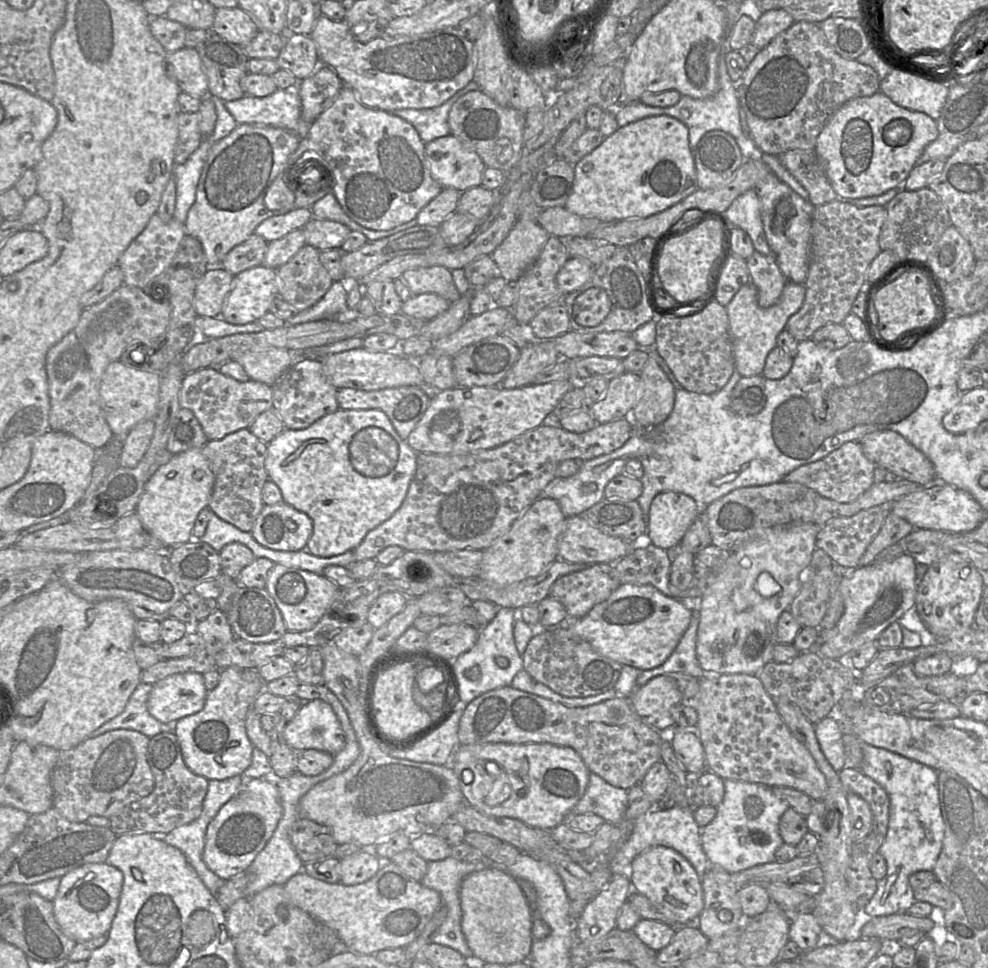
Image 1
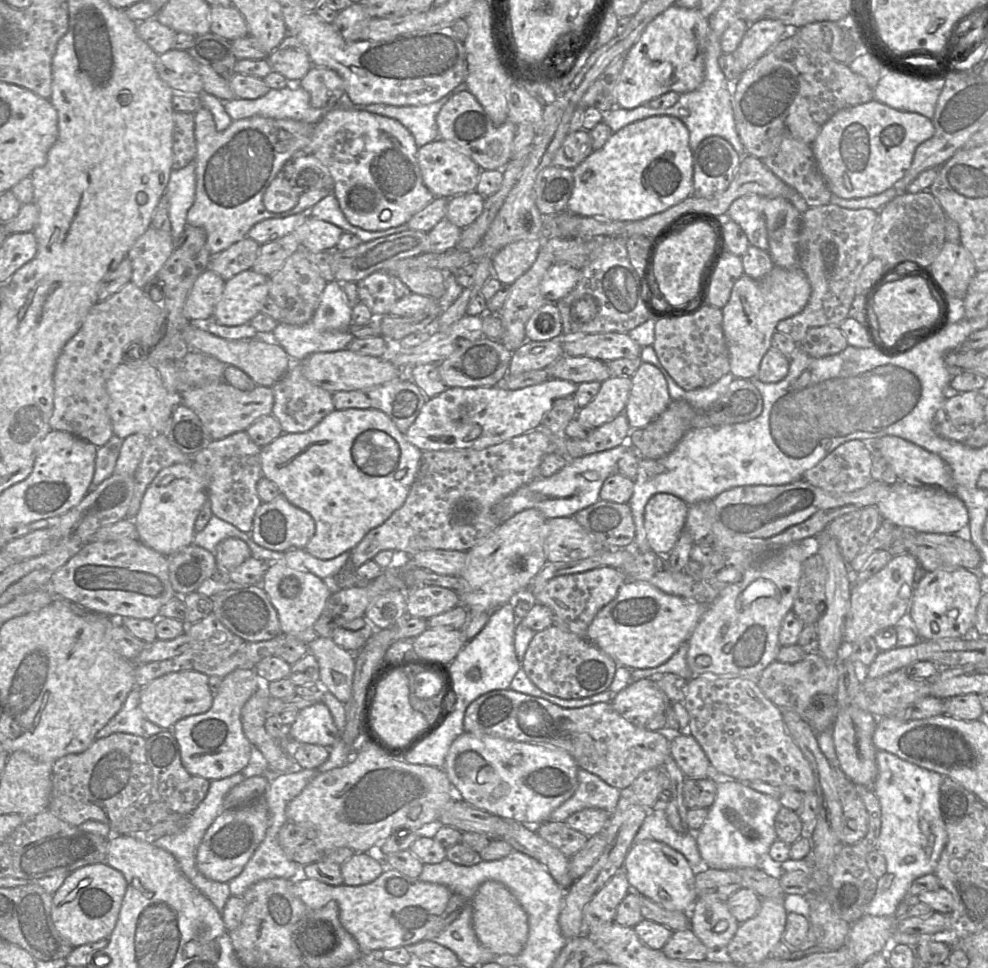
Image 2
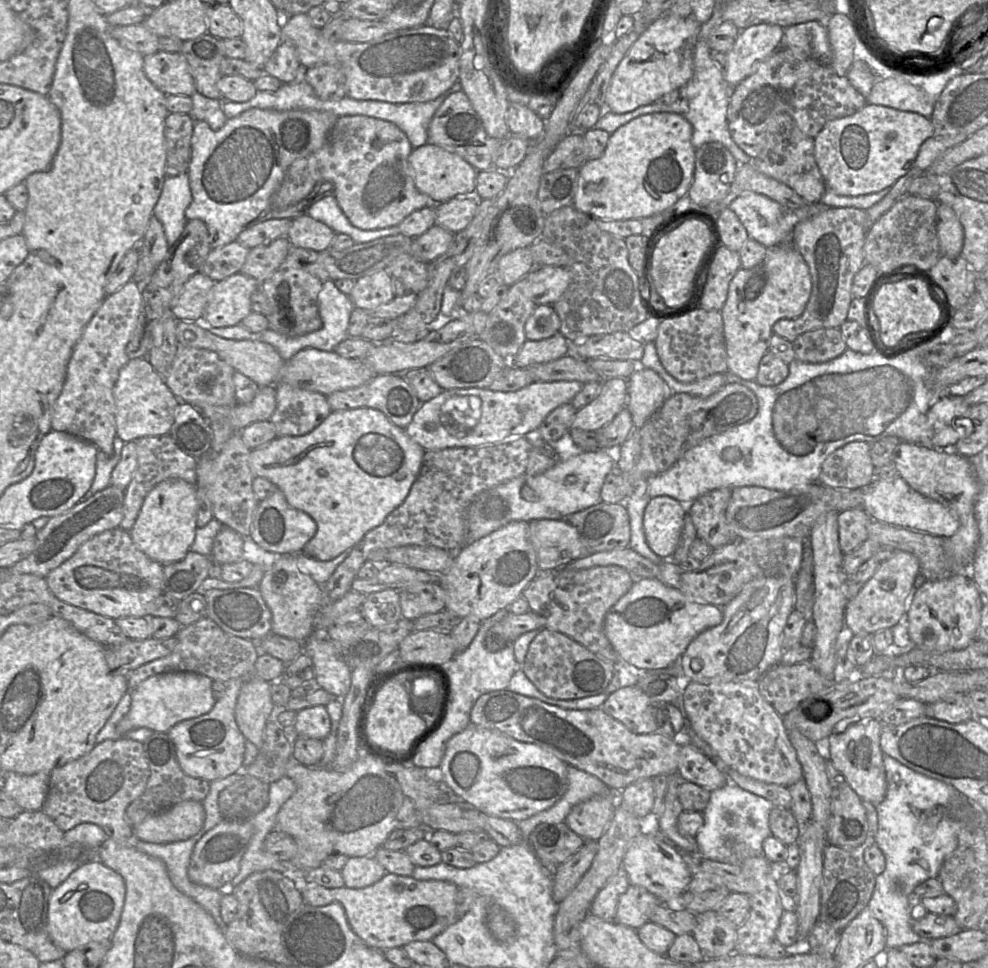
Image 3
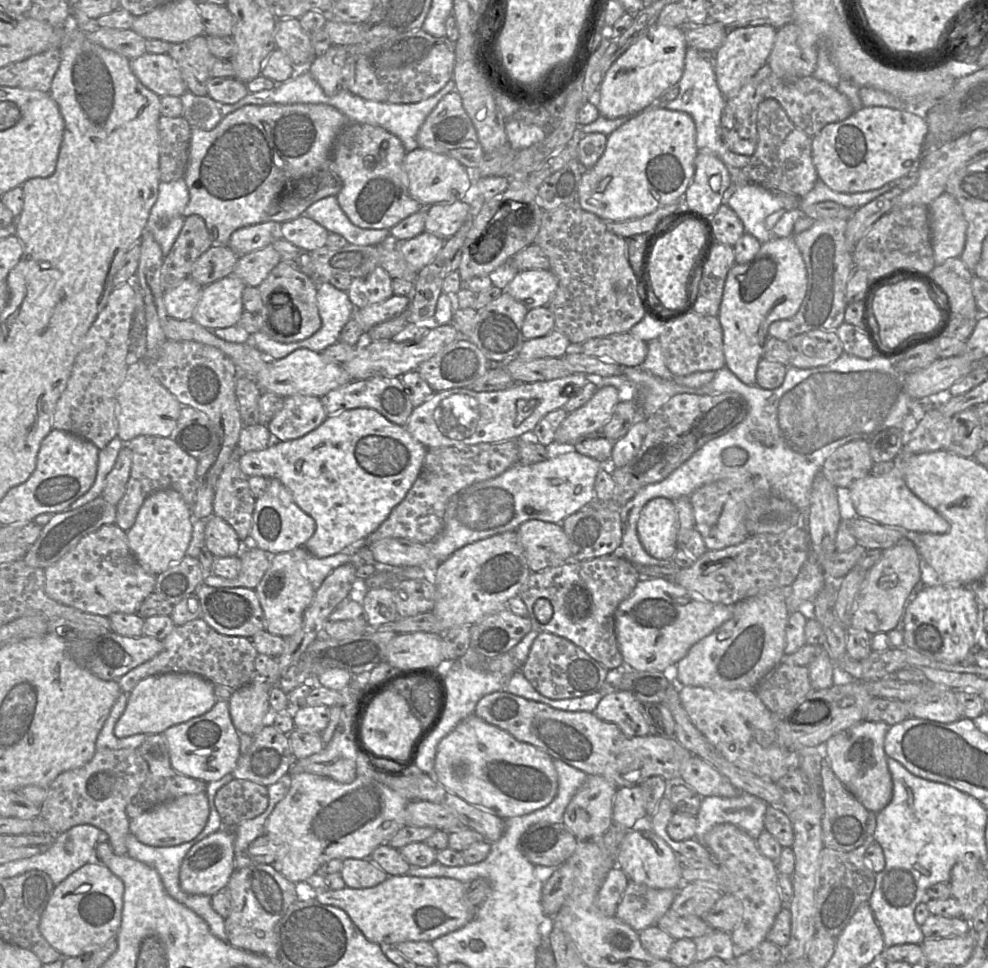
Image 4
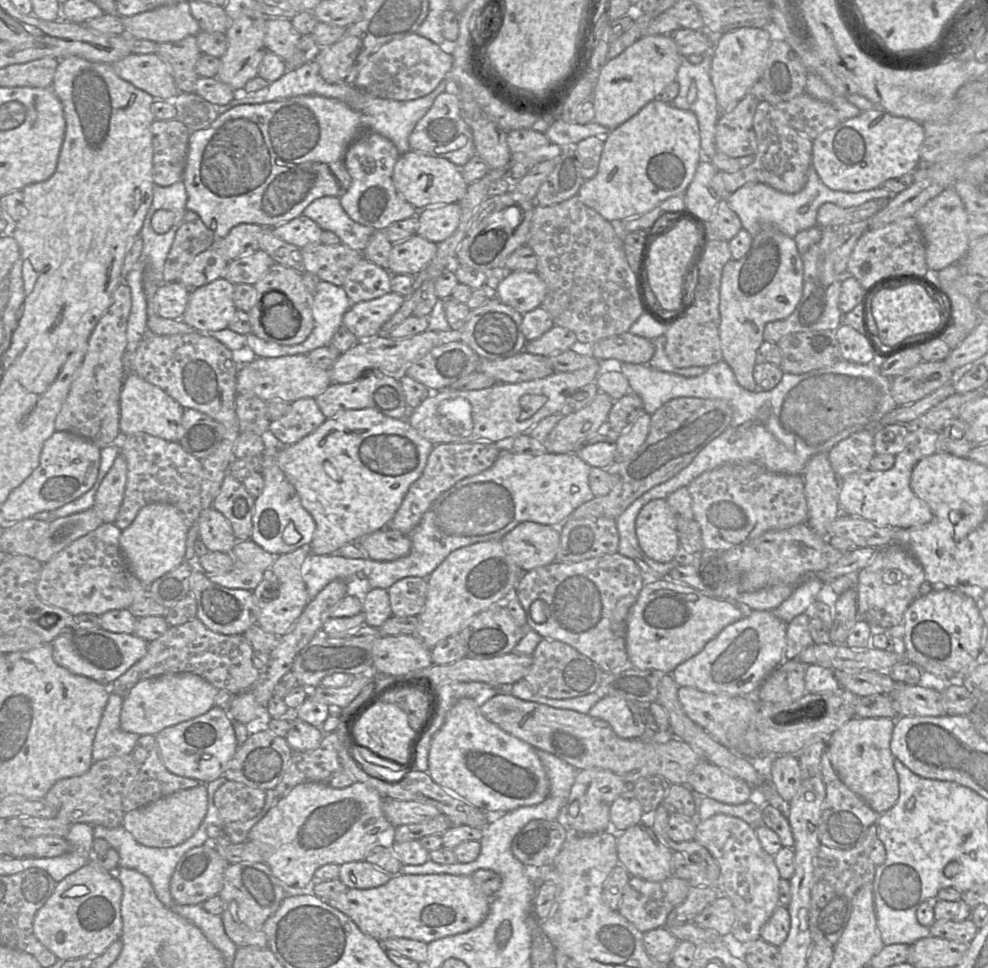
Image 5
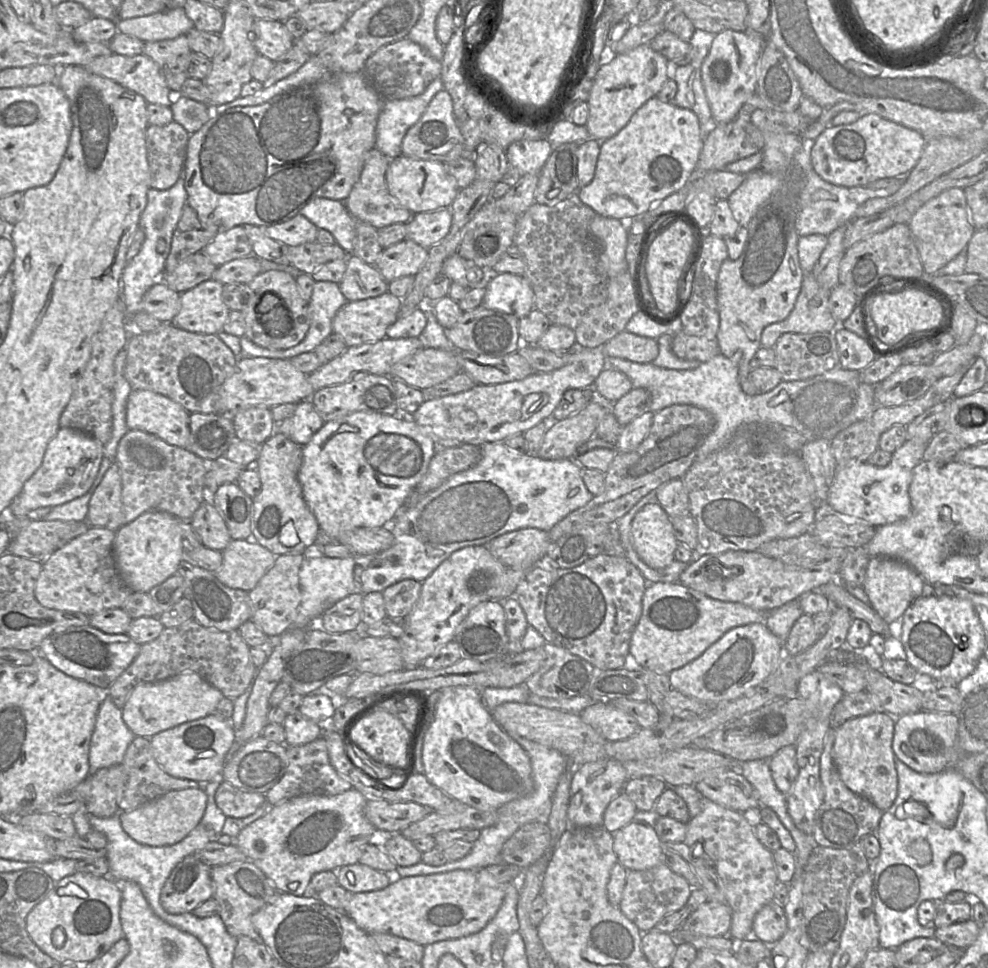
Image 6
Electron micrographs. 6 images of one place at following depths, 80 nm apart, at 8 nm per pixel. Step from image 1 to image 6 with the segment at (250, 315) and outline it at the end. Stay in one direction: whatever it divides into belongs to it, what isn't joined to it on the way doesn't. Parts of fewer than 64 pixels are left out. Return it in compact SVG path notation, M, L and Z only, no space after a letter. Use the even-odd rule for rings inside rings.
M210 279L181 294L181 309L171 322L194 333L218 334L230 309L222 298L224 284Z

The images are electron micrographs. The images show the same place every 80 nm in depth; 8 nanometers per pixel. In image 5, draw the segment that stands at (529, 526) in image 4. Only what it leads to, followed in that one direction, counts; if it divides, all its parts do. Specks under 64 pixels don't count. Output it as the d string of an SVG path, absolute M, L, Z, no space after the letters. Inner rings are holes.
M522 522L500 541L506 554L527 572L555 562L560 544L560 527Z

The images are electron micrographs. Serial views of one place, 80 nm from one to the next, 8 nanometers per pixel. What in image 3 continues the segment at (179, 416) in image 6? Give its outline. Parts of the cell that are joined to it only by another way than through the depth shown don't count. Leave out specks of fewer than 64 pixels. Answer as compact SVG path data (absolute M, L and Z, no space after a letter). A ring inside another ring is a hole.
M146 358L130 359L120 370L115 383L116 435L125 443L146 436L169 434L181 402Z

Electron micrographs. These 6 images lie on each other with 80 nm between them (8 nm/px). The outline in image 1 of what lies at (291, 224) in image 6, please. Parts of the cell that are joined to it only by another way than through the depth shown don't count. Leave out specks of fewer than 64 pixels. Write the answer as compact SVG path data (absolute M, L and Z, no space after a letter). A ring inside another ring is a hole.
M315 217L303 229L306 243L320 251L340 249L351 231L342 223Z

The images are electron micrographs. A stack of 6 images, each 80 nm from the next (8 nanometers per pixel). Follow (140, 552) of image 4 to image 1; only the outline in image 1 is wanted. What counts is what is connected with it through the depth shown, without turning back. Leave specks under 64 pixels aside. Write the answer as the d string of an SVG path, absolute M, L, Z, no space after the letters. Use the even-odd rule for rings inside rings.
M201 448L173 455L148 479L135 512L144 528L166 547L173 548L191 540L198 514L209 507L214 474Z

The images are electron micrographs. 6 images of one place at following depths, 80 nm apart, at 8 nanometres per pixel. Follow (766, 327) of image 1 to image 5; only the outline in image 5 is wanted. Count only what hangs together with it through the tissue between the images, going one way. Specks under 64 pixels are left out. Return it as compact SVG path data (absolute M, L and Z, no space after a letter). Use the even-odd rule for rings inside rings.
M764 229L752 241L749 252L740 260L731 259L723 268L720 303L719 336L723 360L731 367L740 386L748 391L759 390L753 377L756 353L764 342L764 328L768 322L790 316L803 294L803 260L793 238L775 229Z

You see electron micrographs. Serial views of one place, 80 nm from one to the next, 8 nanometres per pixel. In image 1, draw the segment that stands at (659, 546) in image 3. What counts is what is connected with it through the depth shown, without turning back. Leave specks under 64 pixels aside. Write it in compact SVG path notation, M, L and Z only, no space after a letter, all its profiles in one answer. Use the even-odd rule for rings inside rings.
M664 491L657 494L650 505L647 532L651 545L673 550L701 513L701 508L689 496Z

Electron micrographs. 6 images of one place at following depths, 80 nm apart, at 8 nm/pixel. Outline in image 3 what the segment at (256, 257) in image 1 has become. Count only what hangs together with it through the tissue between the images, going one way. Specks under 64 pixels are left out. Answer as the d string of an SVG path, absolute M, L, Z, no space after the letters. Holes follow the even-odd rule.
M238 241L212 248L200 272L214 281L224 280L241 271L250 250Z

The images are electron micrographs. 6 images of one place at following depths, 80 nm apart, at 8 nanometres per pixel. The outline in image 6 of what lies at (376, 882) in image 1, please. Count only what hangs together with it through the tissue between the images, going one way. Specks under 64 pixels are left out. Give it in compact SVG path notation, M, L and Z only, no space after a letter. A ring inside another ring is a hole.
M477 871L397 875L384 889L352 894L343 912L368 934L391 934L422 946L469 936L481 931L493 919L505 896L505 886L481 884Z

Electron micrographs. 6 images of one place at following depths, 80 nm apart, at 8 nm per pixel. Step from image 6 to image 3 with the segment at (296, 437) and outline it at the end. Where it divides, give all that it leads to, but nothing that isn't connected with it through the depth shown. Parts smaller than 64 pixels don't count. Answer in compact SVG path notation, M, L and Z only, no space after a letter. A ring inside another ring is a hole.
M278 382L276 409L270 420L278 436L302 436L320 425L332 412L327 396Z

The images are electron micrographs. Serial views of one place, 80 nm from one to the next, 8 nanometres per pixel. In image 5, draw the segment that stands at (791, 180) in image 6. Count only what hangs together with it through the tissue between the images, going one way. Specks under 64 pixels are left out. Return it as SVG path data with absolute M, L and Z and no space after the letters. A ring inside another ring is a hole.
M811 165L804 188L795 194L786 194L762 183L747 183L726 197L727 203L741 220L742 227L754 238L764 229L775 229L791 238L801 231L817 226L817 213L824 203L833 203L841 208L860 206L871 200L889 200L892 195L883 188L862 192L833 191L819 178Z

